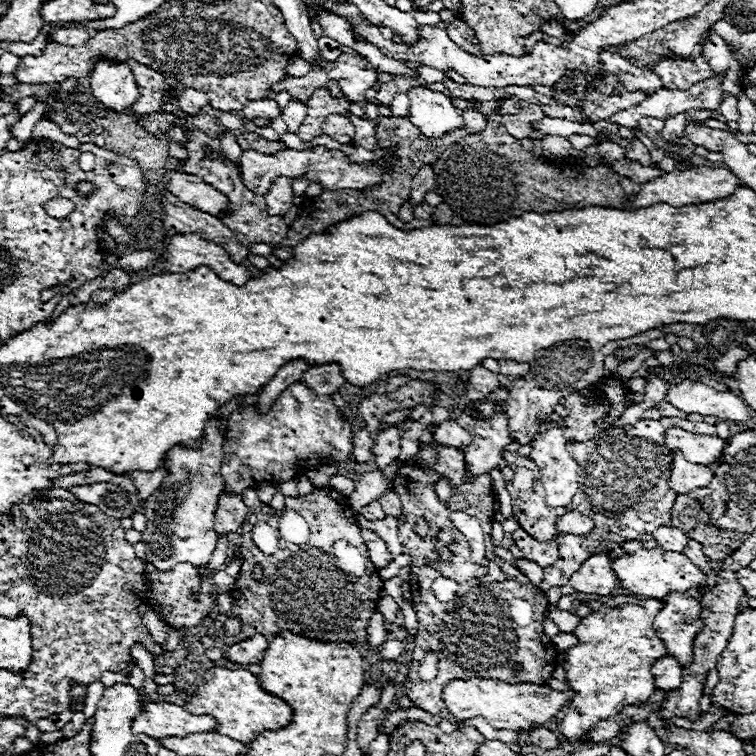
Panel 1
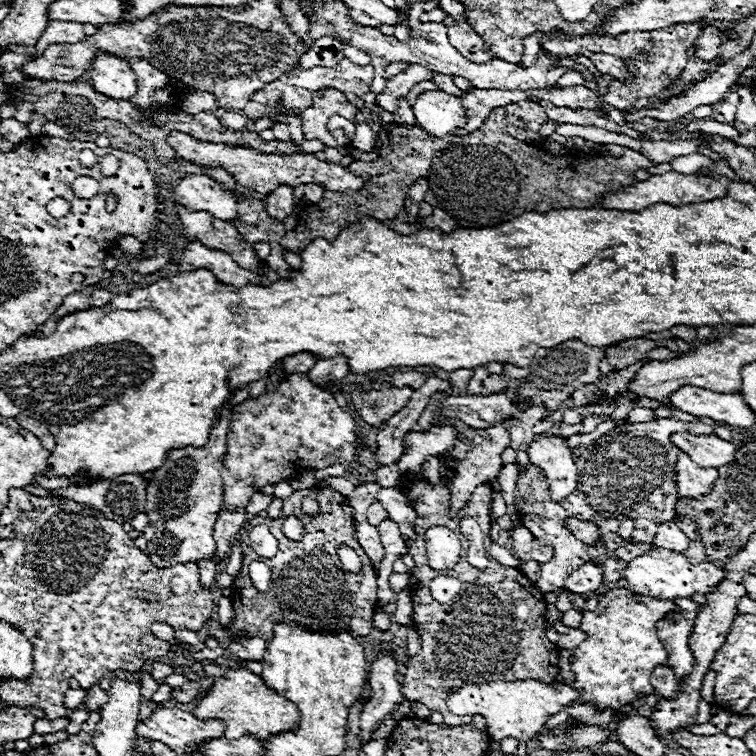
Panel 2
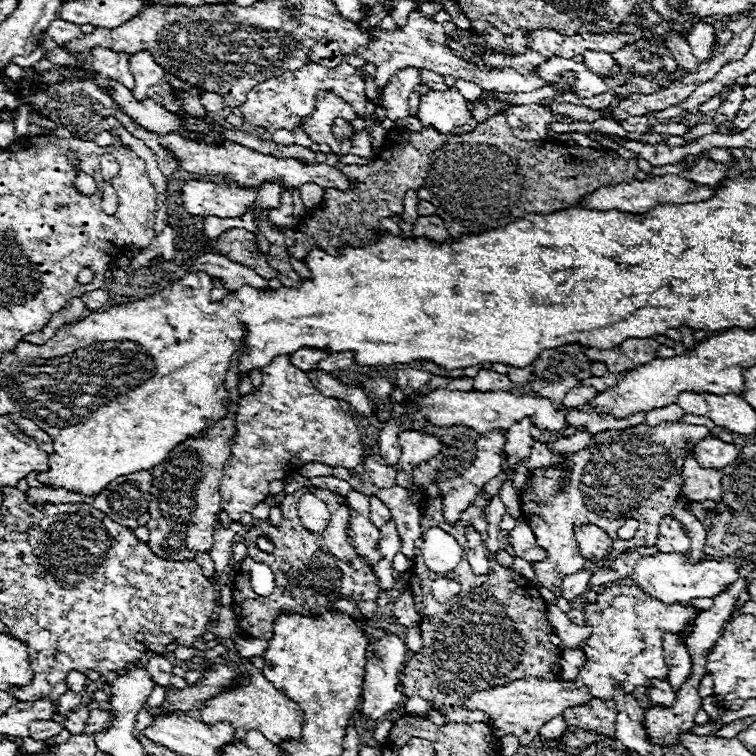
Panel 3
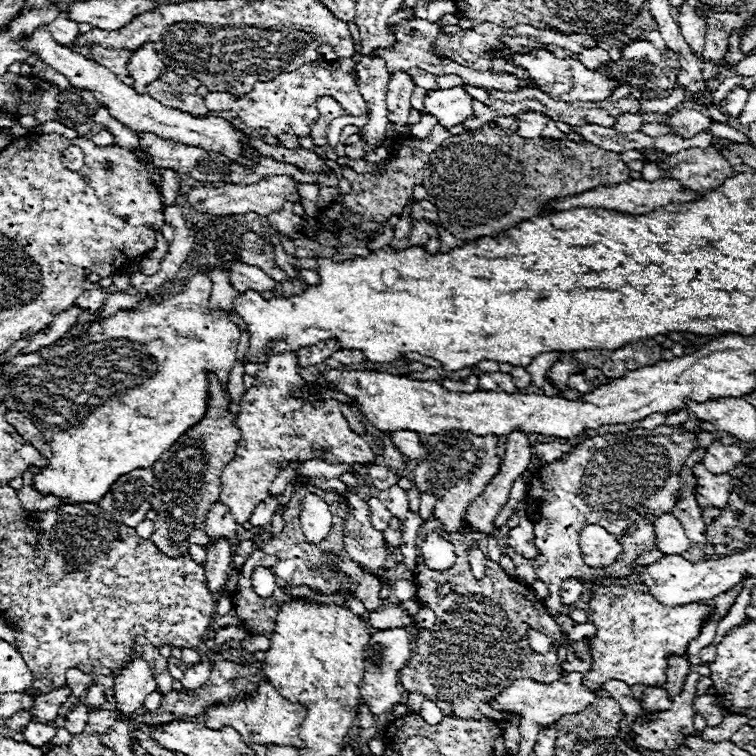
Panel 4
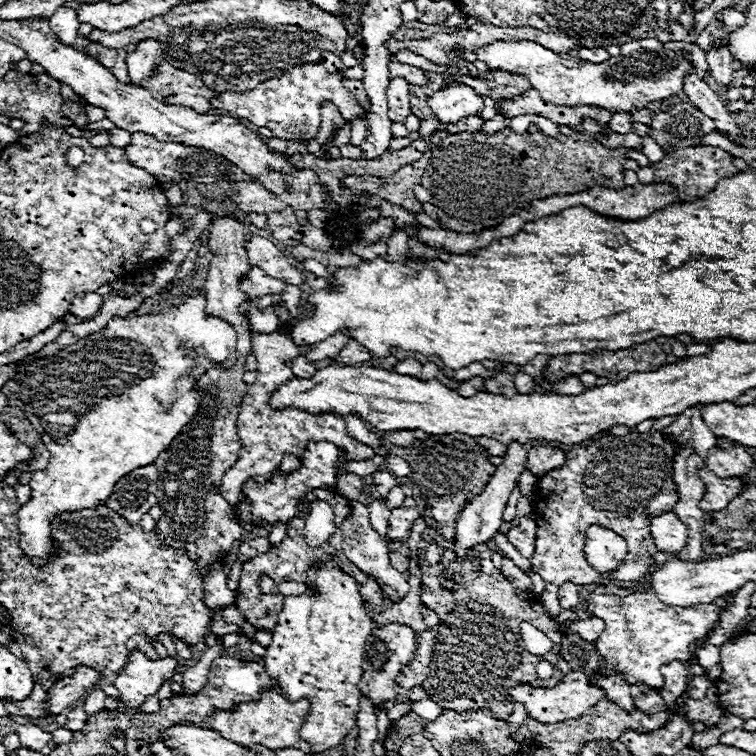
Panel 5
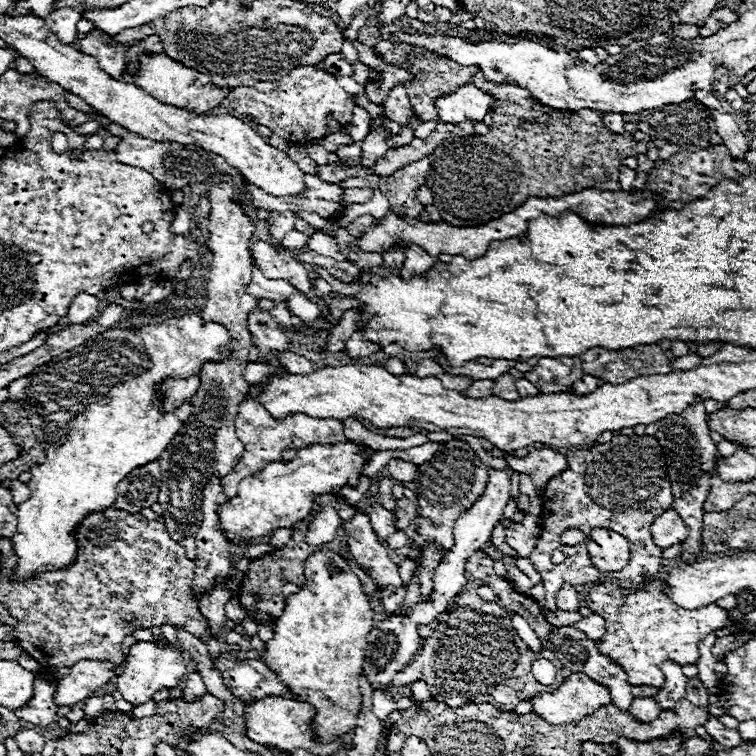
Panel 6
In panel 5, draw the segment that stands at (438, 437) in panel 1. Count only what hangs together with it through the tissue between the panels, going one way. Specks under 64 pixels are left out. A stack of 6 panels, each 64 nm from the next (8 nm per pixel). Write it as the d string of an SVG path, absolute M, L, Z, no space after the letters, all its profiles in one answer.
M396 430L396 432L386 432L384 434L386 442L392 442L396 446L412 446L414 444L414 430Z

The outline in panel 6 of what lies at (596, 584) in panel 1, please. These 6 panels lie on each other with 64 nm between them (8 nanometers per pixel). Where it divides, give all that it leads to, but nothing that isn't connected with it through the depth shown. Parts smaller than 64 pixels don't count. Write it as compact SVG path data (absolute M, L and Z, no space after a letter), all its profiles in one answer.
M564 586L564 590L560 590L560 594L556 594L556 606L560 610L566 610L566 612L580 608L578 592L574 590L574 586Z

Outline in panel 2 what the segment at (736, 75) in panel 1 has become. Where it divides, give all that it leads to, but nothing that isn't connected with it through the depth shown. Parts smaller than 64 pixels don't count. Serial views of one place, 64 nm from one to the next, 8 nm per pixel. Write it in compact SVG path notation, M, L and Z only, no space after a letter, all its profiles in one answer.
M706 26L706 30L702 30L702 34L696 38L694 50L700 60L714 60L720 50L720 32L716 32L714 26Z

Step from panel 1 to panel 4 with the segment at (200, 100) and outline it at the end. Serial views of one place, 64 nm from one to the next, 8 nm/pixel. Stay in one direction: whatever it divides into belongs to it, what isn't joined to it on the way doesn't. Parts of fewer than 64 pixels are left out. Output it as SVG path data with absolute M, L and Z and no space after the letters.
M304 64L298 70L292 72L284 72L274 80L268 82L258 82L254 86L252 92L244 94L242 98L236 98L228 92L210 92L206 96L206 106L208 110L225 111L232 110L238 112L238 118L252 128L268 128L268 132L272 136L280 136L280 134L292 134L292 136L310 136L310 128L316 122L316 100L320 96L332 96L344 110L348 116L362 116L366 112L366 104L364 98L360 96L360 90L356 86L356 80L350 78L346 64L342 64L342 68L338 70L326 70L320 64Z

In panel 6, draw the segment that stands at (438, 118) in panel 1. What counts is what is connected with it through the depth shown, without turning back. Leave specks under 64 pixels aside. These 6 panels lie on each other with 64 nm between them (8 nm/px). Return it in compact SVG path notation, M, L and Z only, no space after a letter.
M474 84L460 86L456 92L436 100L438 118L444 124L460 124L468 120L482 122L486 112L494 106L496 106L496 98L476 88Z

